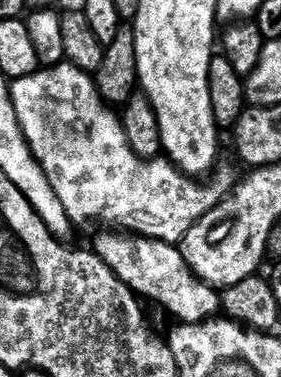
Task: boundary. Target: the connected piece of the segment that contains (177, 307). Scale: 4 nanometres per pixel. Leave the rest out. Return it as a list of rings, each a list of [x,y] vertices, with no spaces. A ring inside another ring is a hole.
[[[106,231],[95,239],[93,252],[135,295],[155,301],[167,309],[178,323],[197,323],[213,318],[220,309],[220,293],[211,289],[188,267],[181,248],[168,241],[131,235],[125,231]]]

